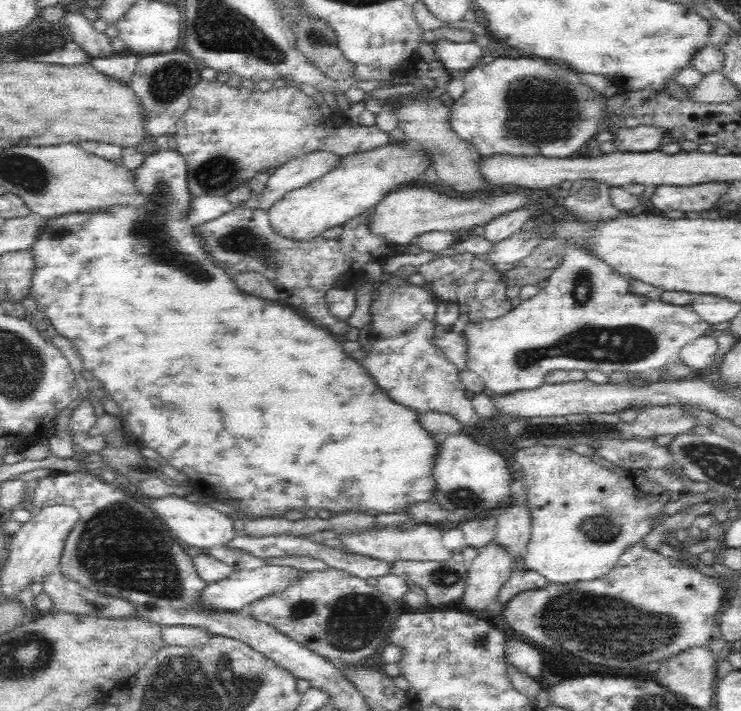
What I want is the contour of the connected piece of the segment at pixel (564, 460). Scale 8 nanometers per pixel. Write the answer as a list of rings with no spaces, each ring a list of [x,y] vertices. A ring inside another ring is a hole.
[[[535,446],[518,449],[515,455],[526,480],[528,505],[532,515],[529,543],[519,564],[526,570],[538,572],[549,583],[570,584],[604,577],[629,546],[642,543],[650,532],[650,524],[660,516],[662,508],[676,495],[658,484],[644,479],[641,470],[604,470],[591,458],[562,448]]]

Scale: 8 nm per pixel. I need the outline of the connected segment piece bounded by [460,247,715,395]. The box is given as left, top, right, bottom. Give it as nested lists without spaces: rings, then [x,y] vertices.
[[[566,247],[561,265],[536,296],[515,302],[512,310],[496,320],[469,320],[464,325],[460,333],[466,343],[466,366],[462,370],[468,369],[478,375],[490,395],[534,390],[542,386],[544,378],[555,370],[600,370],[606,374],[618,370],[651,374],[679,358],[680,351],[687,344],[715,333],[711,324],[704,322],[688,305],[664,304],[630,292],[628,280],[616,274],[602,259],[590,255],[582,247]]]

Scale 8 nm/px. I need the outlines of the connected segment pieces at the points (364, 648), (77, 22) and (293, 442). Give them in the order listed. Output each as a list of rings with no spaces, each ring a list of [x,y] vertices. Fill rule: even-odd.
[[[335,569],[308,572],[288,590],[274,596],[265,596],[249,605],[251,615],[256,620],[271,624],[292,640],[328,659],[335,667],[340,664],[364,664],[366,658],[379,652],[386,644],[394,620],[398,618],[398,606],[394,599],[380,592],[377,586],[368,584],[366,580]]]
[[[66,13],[60,22],[68,29],[72,41],[80,49],[86,51],[91,58],[110,56],[114,53],[114,50],[110,47],[110,37],[105,32],[98,33],[94,29],[93,22],[81,13]]]
[[[166,146],[154,148],[154,152],[135,168],[134,181],[136,192],[124,206],[100,212],[70,212],[44,218],[34,244],[28,248],[34,259],[34,274],[28,296],[36,303],[37,310],[50,320],[56,335],[70,341],[82,359],[84,374],[114,400],[115,408],[120,410],[118,417],[126,426],[138,432],[140,443],[156,451],[170,466],[188,474],[192,482],[204,482],[215,489],[213,498],[234,501],[235,508],[250,516],[282,517],[286,510],[301,511],[303,508],[316,511],[326,508],[333,515],[344,510],[356,510],[375,516],[382,512],[401,512],[411,503],[432,499],[434,456],[437,456],[439,444],[420,427],[418,413],[388,399],[374,379],[364,372],[363,365],[348,358],[338,340],[326,330],[316,328],[290,308],[246,296],[236,288],[233,278],[216,265],[207,249],[201,234],[202,225],[190,220],[189,210],[194,196],[188,188],[186,161],[178,151],[169,150]]]

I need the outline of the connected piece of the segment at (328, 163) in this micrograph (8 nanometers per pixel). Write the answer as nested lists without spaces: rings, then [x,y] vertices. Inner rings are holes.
[[[314,151],[289,160],[279,166],[267,180],[265,191],[257,198],[249,196],[244,208],[261,208],[267,211],[282,195],[305,187],[335,169],[345,156],[328,151]]]

